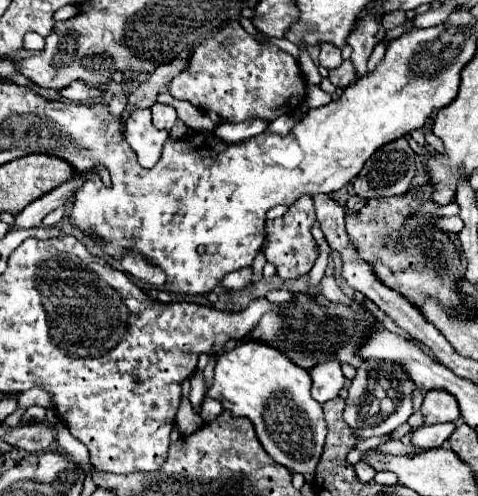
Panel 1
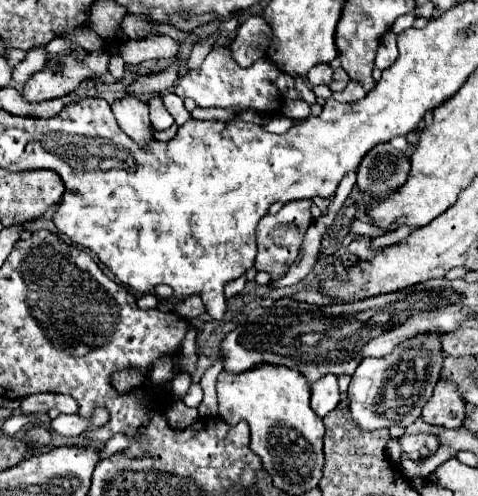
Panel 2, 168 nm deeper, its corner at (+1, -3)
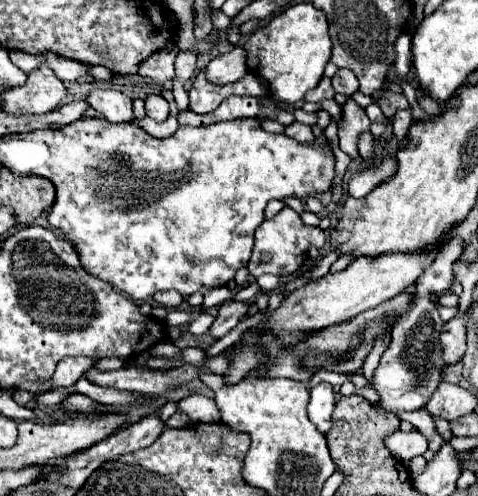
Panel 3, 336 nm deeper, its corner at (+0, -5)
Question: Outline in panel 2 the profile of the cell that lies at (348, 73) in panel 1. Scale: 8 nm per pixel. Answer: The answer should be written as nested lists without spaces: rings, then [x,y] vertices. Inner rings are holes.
[[[337,68],[335,74],[333,74],[333,82],[329,84],[329,88],[331,88],[331,90],[343,90],[343,88],[347,86],[347,82],[349,82],[347,72],[345,72],[343,68]]]

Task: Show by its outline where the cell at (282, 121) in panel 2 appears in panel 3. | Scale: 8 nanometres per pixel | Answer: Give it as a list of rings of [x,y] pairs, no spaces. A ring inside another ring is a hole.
[[[294,122],[294,124],[286,126],[286,136],[294,138],[294,140],[296,140],[296,142],[300,142],[300,144],[314,142],[312,128],[310,128],[310,126],[306,126],[306,124],[300,124],[300,122]]]

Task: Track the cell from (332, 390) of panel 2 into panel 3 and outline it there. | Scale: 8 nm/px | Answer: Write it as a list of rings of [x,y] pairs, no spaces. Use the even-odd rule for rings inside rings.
[[[322,382],[316,388],[310,390],[310,402],[308,402],[308,416],[314,422],[314,426],[322,432],[328,434],[328,430],[332,428],[332,410],[334,410],[334,392],[332,386]]]

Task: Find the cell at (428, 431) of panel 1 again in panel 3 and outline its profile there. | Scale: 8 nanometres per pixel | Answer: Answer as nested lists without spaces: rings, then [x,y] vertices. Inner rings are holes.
[[[396,430],[394,434],[386,436],[386,448],[392,452],[396,460],[408,462],[410,458],[426,452],[428,440],[418,430],[412,430],[412,432]]]

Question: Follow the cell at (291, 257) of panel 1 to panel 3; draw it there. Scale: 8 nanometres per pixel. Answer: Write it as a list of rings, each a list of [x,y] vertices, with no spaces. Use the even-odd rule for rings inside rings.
[[[284,206],[274,218],[264,220],[262,226],[256,230],[256,244],[254,244],[254,252],[252,258],[248,262],[248,270],[254,278],[258,278],[260,274],[276,274],[276,276],[288,276],[294,274],[302,264],[304,264],[304,254],[310,248],[322,248],[324,246],[324,232],[316,226],[304,226],[300,216]]]

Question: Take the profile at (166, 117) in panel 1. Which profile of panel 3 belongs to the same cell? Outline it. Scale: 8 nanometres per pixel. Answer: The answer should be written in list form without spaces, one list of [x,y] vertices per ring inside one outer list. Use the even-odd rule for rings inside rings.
[[[150,94],[144,100],[144,108],[146,108],[146,116],[150,116],[156,122],[164,122],[168,118],[168,102],[160,96],[160,94]]]

